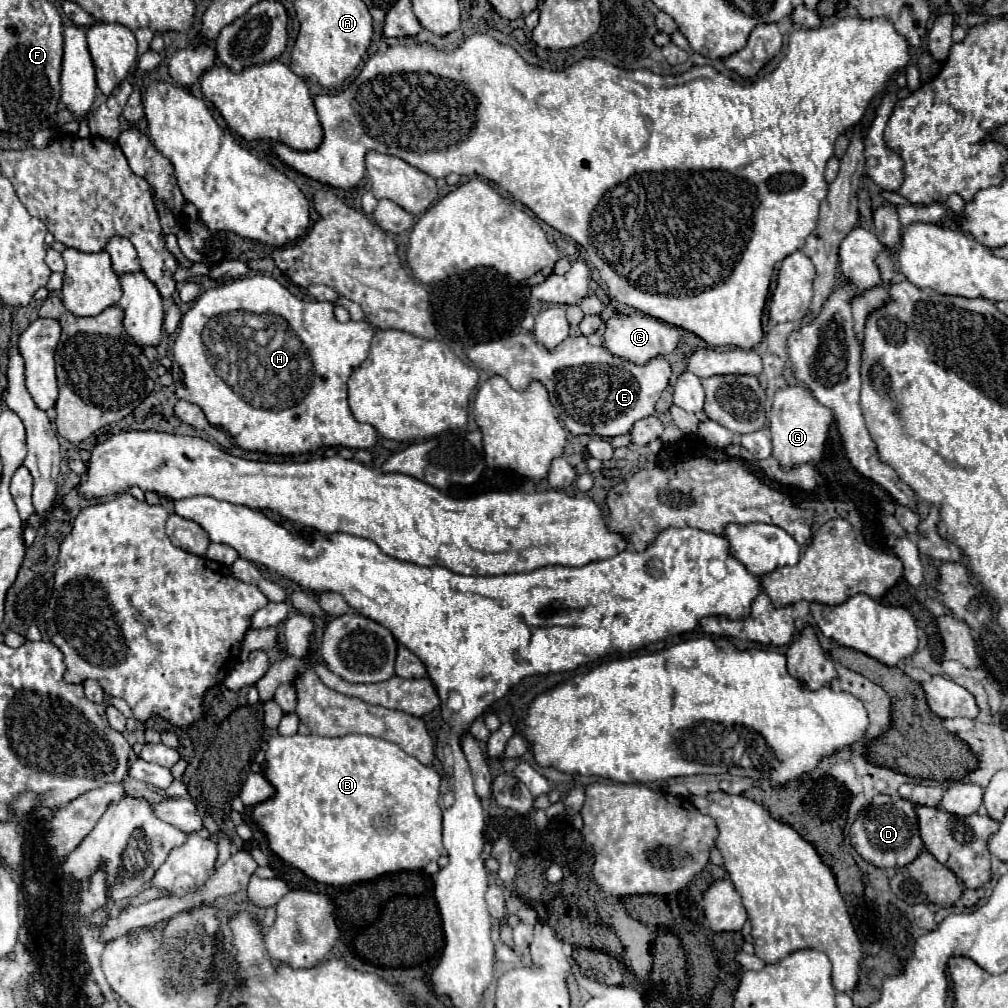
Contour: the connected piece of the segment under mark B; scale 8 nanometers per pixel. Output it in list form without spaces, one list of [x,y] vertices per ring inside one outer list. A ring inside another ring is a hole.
[[[276,735],[268,741],[266,751],[266,779],[274,787],[274,795],[268,801],[262,801],[254,807],[254,819],[264,829],[270,849],[286,863],[294,865],[302,873],[306,873],[310,879],[342,887],[352,885],[358,881],[368,881],[374,877],[384,875],[384,857],[386,857],[386,873],[394,871],[418,871],[424,869],[430,861],[438,861],[442,855],[446,855],[446,849],[442,845],[442,811],[438,807],[438,789],[440,789],[440,775],[428,767],[422,765],[418,759],[406,755],[396,743],[376,739],[370,735],[342,735],[342,737],[320,737],[320,735],[290,735],[282,737]]]

